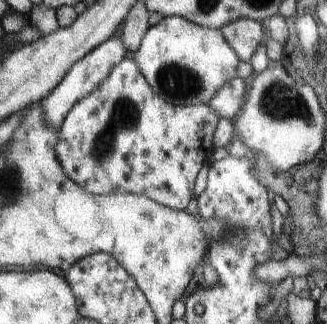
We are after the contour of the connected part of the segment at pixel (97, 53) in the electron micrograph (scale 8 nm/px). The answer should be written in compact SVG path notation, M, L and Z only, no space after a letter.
M117 35L111 36L110 39L104 41L102 45L90 51L86 57L82 57L80 61L72 65L70 71L63 77L63 81L50 91L50 95L39 102L42 105L42 111L44 111L46 123L48 123L50 127L54 127L54 129L61 129L64 117L66 117L70 109L74 107L74 103L80 101L82 97L89 95L96 85L100 85L100 83L108 77L108 73L112 71L112 67L116 67L120 61L124 60L126 51L126 47L122 45L120 37Z

